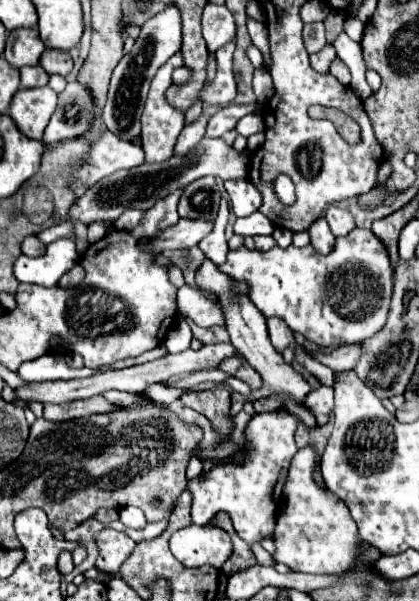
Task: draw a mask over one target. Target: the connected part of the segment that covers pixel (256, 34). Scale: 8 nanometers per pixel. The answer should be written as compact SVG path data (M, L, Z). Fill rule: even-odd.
M247 18L247 30L253 45L256 46L265 58L265 66L270 66L271 57L269 51L268 29L265 22L255 22L253 18Z

